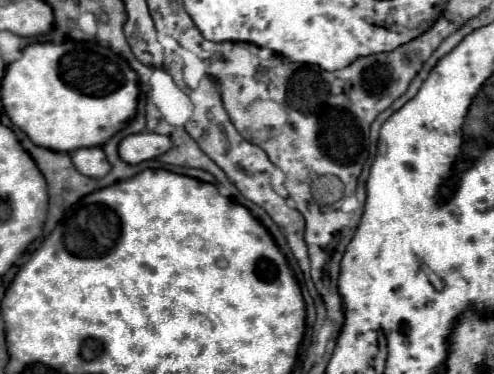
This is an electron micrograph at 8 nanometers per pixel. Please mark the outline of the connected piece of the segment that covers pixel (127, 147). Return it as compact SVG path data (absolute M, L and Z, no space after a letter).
M133 133L127 135L125 139L121 139L119 143L119 157L129 163L129 165L137 165L141 161L159 157L161 153L171 149L171 139L159 133Z

